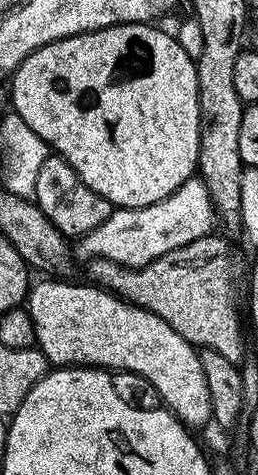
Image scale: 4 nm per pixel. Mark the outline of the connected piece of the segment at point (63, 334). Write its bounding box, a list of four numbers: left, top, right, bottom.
[27,281,211,425]

